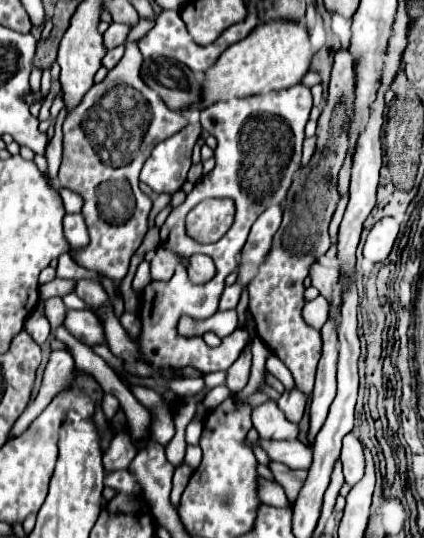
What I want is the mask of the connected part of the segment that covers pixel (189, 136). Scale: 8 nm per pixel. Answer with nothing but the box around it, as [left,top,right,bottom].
[141,124,201,192]

